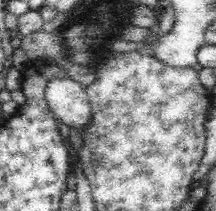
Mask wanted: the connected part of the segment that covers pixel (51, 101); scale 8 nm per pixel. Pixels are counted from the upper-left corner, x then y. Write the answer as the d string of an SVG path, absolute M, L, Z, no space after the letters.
M51 76L46 81L44 98L55 119L68 127L81 130L90 118L89 100L77 80Z

